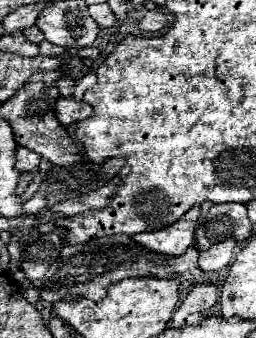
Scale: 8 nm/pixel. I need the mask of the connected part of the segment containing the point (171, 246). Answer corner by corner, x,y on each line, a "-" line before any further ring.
199,206
185,212
185,216
181,216
181,220
173,222
171,226
153,232
135,234
133,240
151,252
163,256
181,256
193,244
197,218
199,218

